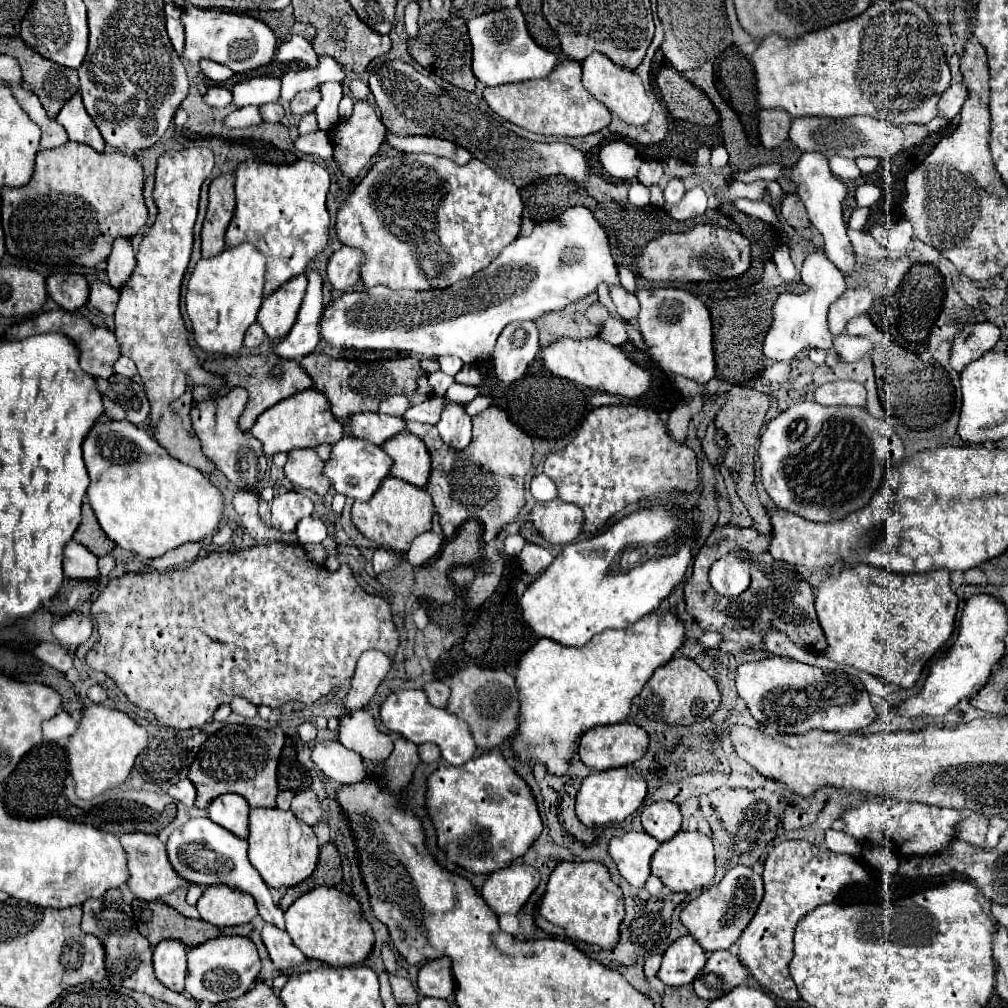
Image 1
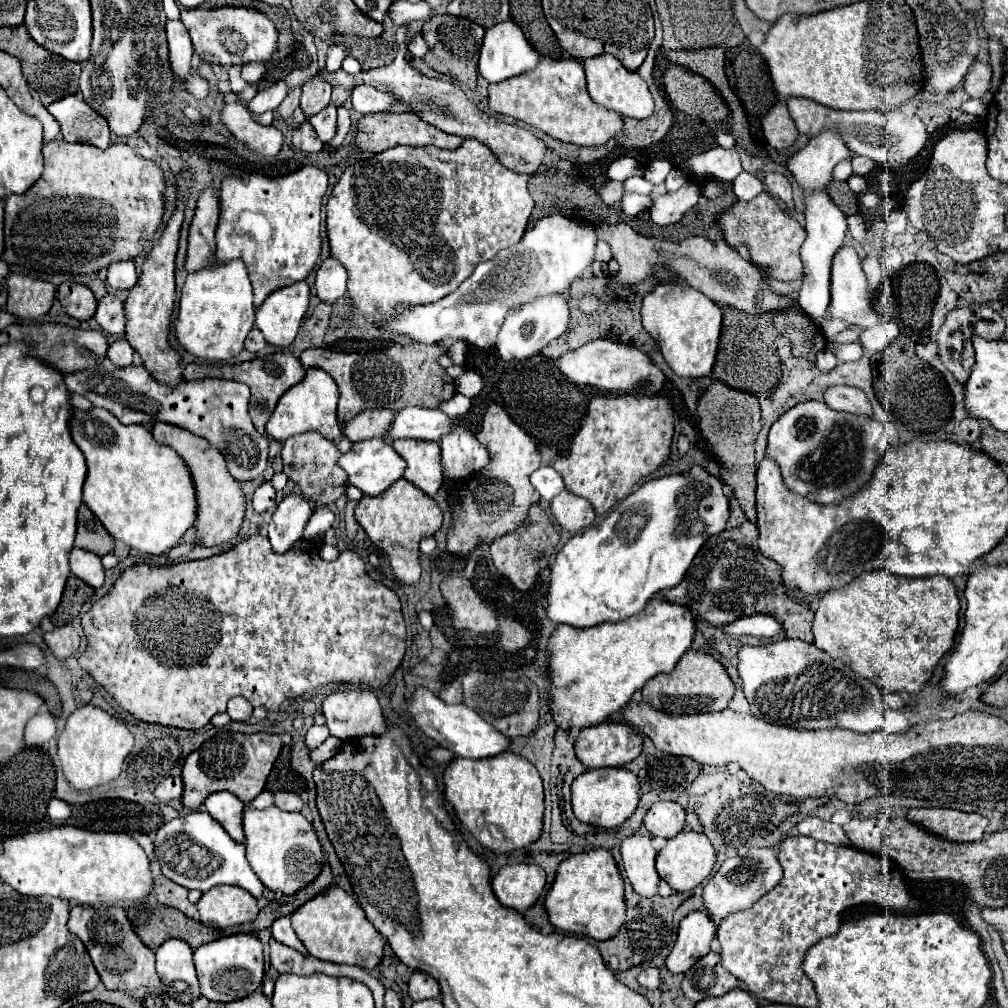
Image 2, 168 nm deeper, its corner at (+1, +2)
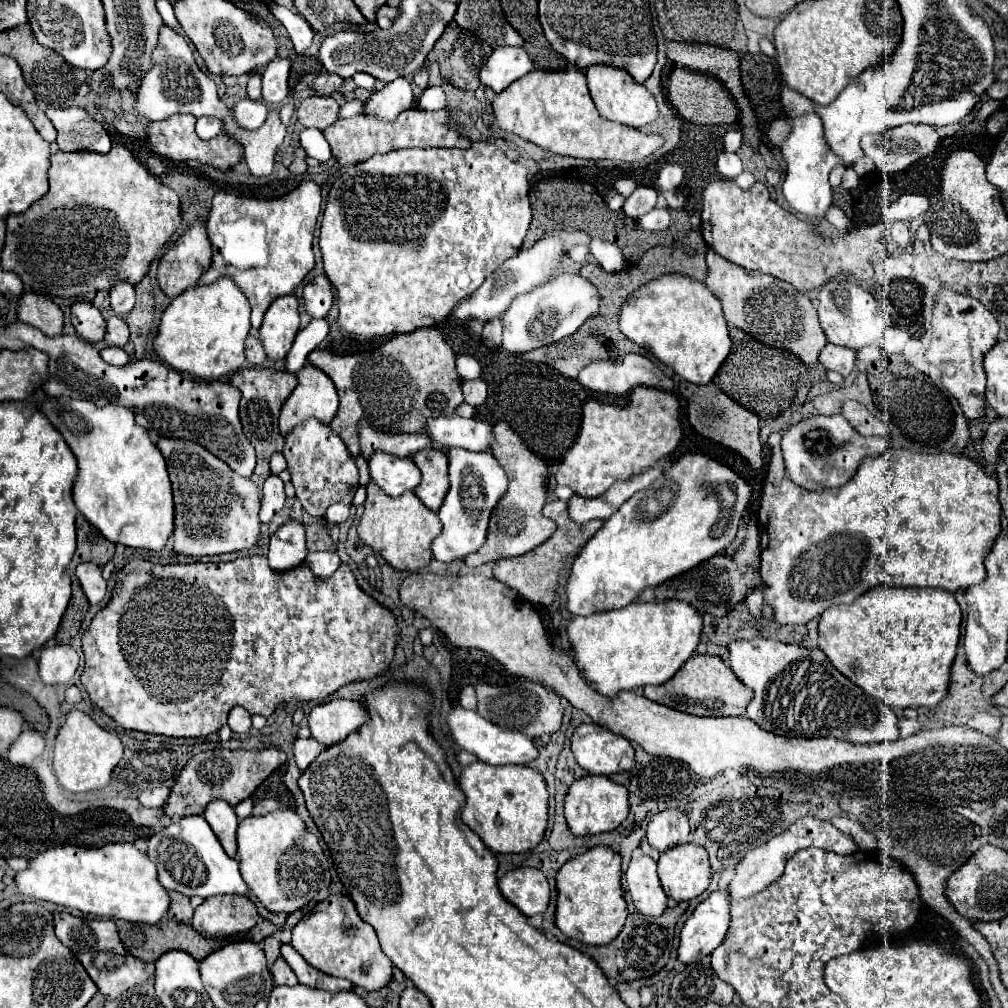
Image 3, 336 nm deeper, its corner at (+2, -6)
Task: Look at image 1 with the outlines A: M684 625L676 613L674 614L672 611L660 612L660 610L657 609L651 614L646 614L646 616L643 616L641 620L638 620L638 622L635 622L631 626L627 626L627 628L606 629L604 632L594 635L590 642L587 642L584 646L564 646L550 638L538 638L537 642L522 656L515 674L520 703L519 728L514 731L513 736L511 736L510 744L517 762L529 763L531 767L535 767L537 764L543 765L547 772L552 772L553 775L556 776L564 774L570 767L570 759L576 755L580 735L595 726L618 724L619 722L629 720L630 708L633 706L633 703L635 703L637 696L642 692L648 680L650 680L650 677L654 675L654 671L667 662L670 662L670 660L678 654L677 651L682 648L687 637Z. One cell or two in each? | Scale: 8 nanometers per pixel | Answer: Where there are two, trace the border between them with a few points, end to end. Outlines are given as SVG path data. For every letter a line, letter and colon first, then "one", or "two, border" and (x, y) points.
A: one

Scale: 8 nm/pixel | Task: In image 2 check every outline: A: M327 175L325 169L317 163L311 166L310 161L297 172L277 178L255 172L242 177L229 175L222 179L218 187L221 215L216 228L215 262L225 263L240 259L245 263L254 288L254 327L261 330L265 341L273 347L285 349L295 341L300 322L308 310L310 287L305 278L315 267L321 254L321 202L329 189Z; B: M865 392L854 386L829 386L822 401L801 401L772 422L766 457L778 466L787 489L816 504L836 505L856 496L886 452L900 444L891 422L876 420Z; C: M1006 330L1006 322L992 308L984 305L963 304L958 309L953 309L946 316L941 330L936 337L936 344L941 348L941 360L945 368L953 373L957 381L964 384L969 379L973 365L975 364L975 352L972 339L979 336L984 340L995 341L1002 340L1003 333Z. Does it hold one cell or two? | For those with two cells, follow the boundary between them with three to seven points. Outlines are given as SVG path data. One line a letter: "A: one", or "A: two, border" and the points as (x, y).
A: two, border (304, 280), (299, 280), (273, 291), (256, 307)
B: two, border (822, 401), (839, 411), (872, 416)
C: one

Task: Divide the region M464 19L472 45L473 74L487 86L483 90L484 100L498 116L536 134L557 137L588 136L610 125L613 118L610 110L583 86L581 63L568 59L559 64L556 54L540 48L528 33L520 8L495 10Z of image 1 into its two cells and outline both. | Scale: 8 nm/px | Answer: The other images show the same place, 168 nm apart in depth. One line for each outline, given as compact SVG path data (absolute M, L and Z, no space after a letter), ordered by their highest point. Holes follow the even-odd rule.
M520 8L495 10L464 19L472 45L473 74L487 87L547 78L559 64L556 54L540 48L531 38Z
M564 60L547 78L485 87L484 100L498 116L521 128L546 136L582 137L610 125L613 115L604 104L586 91L581 63Z

